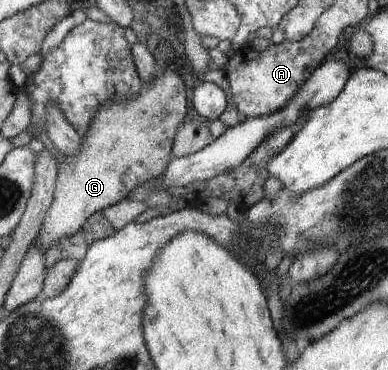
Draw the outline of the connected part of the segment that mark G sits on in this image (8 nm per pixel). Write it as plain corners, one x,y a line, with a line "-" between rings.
169,70
156,75
144,87
145,91
138,93
137,99
110,100
102,106
89,127
88,135
82,138
81,150
76,155
63,159
57,170
55,198
36,237
43,252
55,244
57,239
76,233
91,215
122,201
135,187
140,187
149,179
160,178
166,171
174,136
187,114
186,86
177,72

